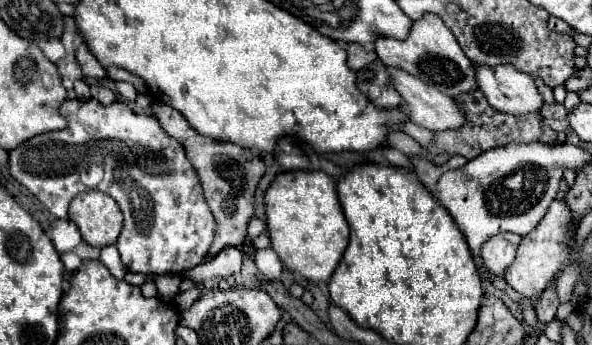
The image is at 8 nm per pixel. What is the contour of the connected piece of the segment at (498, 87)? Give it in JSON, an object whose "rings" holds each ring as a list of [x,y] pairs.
{"rings":[[[472,64],[476,74],[478,90],[486,96],[486,100],[500,112],[520,114],[520,112],[538,112],[544,104],[542,96],[538,94],[534,80],[502,64],[498,68],[486,68],[482,64]]]}

